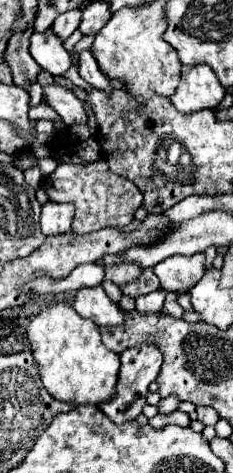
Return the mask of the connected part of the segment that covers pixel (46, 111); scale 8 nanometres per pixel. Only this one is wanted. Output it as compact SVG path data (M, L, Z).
M43 102L37 106L29 109L28 117L30 120L46 119L46 120L60 120L58 114L52 108Z

